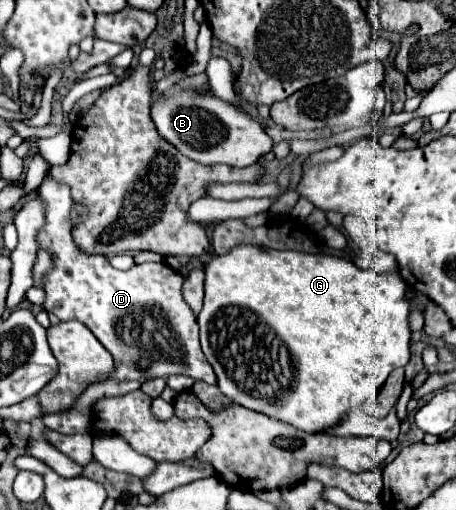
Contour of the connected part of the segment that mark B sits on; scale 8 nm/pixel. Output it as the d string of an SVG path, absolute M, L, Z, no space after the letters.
M179 91L179 95L159 97L151 107L151 117L163 139L201 165L225 163L231 167L249 167L273 147L271 137L255 119L215 95L191 95L191 91Z

